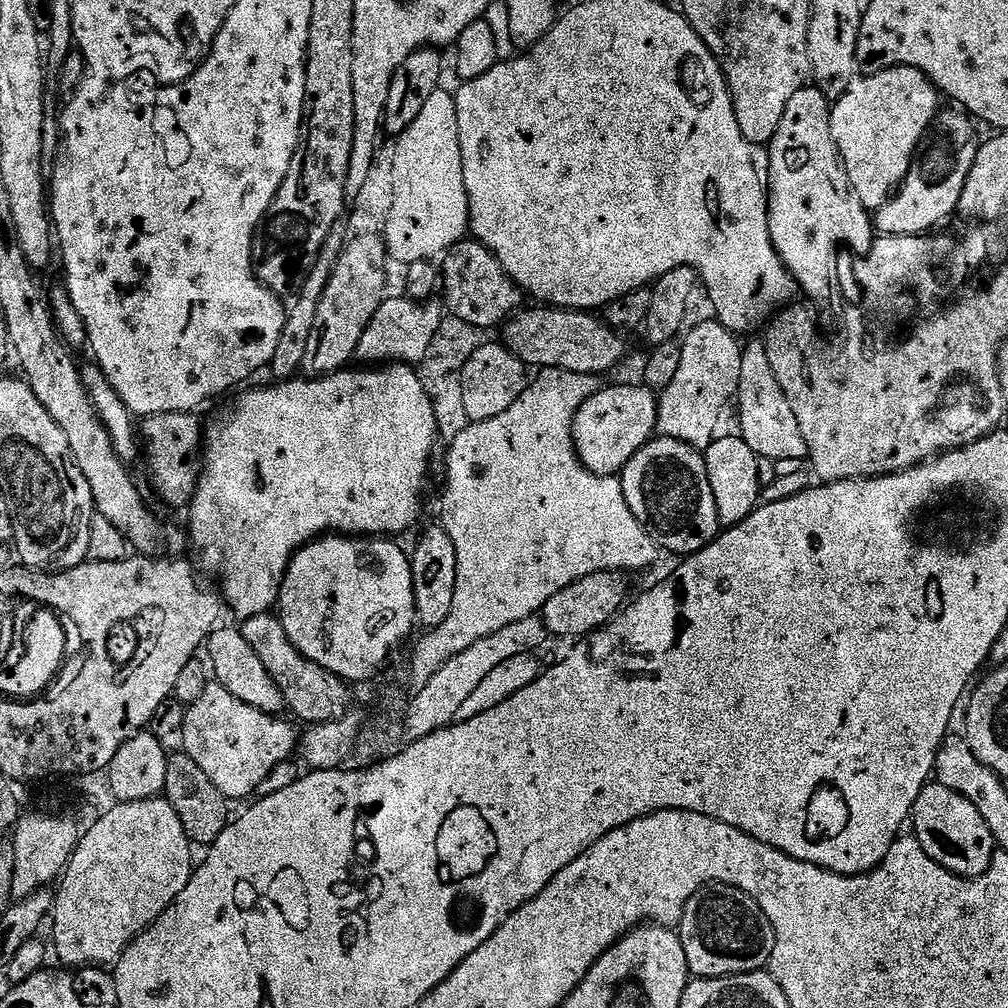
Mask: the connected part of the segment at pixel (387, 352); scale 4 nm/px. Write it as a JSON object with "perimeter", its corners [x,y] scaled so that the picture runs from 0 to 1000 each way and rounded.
{"perimeter":[[[382,296],[379,304],[375,304],[375,312],[371,312],[371,315],[367,315],[367,323],[363,323],[363,327],[355,339],[355,347],[352,352],[354,358],[365,363],[375,363],[380,359],[413,363],[421,358],[423,347],[427,347],[427,339],[431,339],[433,330],[431,323],[436,321],[438,316],[438,303],[433,300],[396,297]]]}

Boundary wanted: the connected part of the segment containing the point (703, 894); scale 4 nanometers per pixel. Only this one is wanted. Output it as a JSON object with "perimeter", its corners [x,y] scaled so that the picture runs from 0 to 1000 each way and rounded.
{"perimeter":[[[703,877],[700,881],[693,881],[681,895],[673,918],[673,928],[677,935],[677,942],[681,942],[684,965],[688,969],[699,972],[761,961],[764,950],[768,946],[770,934],[768,919],[764,919],[764,911],[756,907],[752,895],[744,891],[744,887],[723,877]]]}

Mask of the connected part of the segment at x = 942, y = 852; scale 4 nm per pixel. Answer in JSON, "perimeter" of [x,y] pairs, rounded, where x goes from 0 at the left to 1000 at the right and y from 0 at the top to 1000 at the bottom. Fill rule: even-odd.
{"perimeter":[[[923,776],[911,788],[905,801],[903,825],[919,843],[919,847],[927,855],[931,855],[947,869],[966,870],[978,867],[982,863],[982,855],[990,844],[986,827],[982,827],[982,819],[970,808],[970,803],[954,788],[946,788],[946,784],[938,784],[938,780]]]}

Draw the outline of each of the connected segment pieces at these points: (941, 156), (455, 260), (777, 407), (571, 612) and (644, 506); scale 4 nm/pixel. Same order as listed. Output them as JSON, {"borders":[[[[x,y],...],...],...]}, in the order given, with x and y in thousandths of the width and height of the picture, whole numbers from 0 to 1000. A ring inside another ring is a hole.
{"borders":[[[[947,110],[930,111],[925,126],[909,145],[909,154],[896,181],[875,205],[868,207],[867,226],[872,233],[915,234],[924,231],[924,226],[931,225],[940,213],[948,210],[954,185],[958,185],[958,177],[962,177],[962,165],[966,165],[974,139],[968,136],[969,124],[955,110]]],[[[461,236],[449,246],[444,247],[438,258],[438,302],[447,313],[466,319],[478,327],[495,326],[517,309],[522,298],[521,291],[498,268],[494,256],[482,244],[470,236]],[[517,301],[517,302],[516,302]],[[444,305],[444,306],[443,306]]],[[[746,335],[743,341],[739,340],[736,345],[736,375],[734,376],[734,387],[732,390],[732,401],[734,397],[734,425],[732,425],[733,432],[738,434],[738,438],[744,442],[744,446],[748,446],[750,451],[754,453],[755,457],[762,458],[762,456],[802,456],[802,447],[800,446],[800,435],[796,435],[796,427],[792,423],[792,415],[788,415],[788,407],[784,407],[784,399],[780,399],[780,391],[776,391],[776,383],[772,383],[772,375],[768,375],[768,367],[764,363],[764,355],[760,355],[760,343],[757,336]]],[[[618,566],[590,567],[554,585],[554,589],[550,589],[550,593],[546,593],[546,597],[542,597],[538,604],[540,622],[549,632],[582,633],[587,627],[601,621],[616,607],[624,594],[623,579],[619,576],[619,571]]],[[[652,432],[639,440],[637,446],[629,450],[629,454],[625,454],[614,478],[629,514],[633,514],[636,522],[658,547],[660,544],[663,548],[672,548],[675,554],[688,552],[714,531],[716,525],[712,502],[708,502],[708,486],[704,486],[704,470],[700,470],[700,458],[697,451],[691,445],[681,442],[681,438]]]]}

